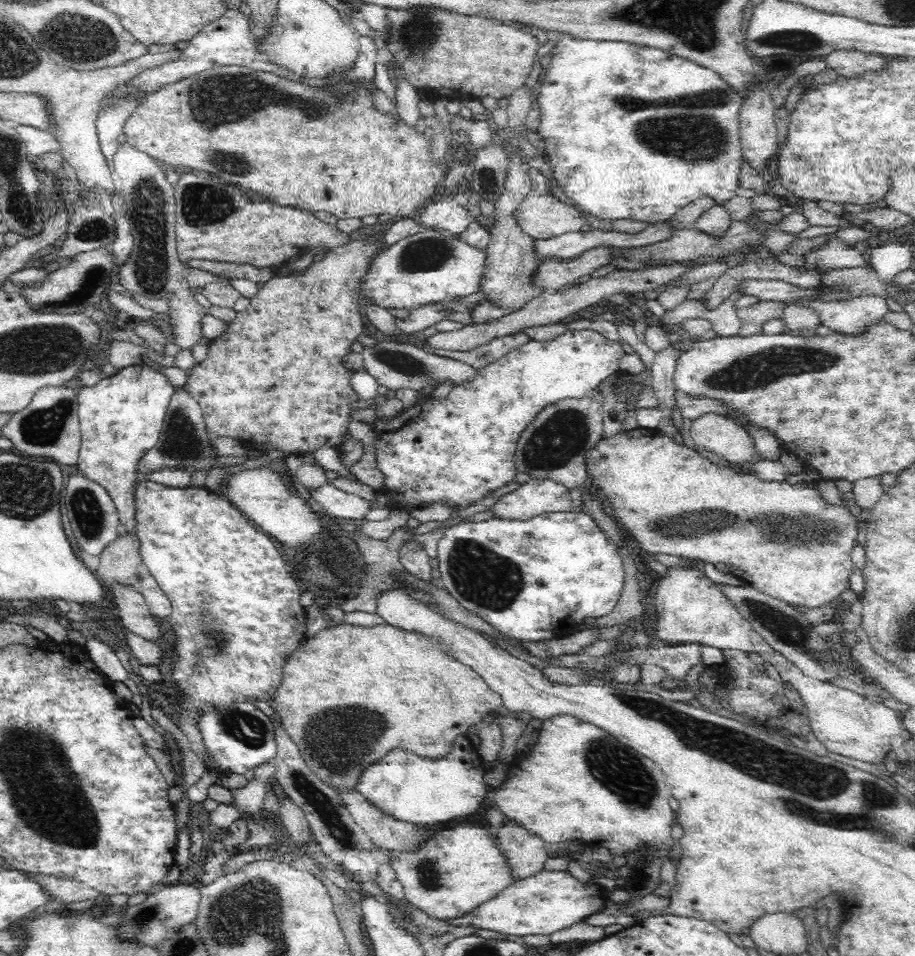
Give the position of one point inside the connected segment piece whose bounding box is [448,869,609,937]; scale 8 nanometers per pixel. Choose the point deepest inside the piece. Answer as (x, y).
(549, 901)

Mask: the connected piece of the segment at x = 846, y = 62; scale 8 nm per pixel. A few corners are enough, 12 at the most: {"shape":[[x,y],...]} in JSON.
{"shape":[[858,49],[833,50],[828,67],[846,77],[885,65],[882,55]]}

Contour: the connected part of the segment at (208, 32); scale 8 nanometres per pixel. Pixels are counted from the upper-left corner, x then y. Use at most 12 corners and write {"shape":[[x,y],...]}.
{"shape":[[236,10],[202,27],[179,57],[147,68],[101,103],[100,152],[113,156],[130,114],[161,88],[220,65],[250,66],[255,48]]}

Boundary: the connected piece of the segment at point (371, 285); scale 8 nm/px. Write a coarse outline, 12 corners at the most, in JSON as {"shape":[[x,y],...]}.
{"shape":[[423,228],[364,267],[360,300],[414,311],[476,297],[486,251]]}

